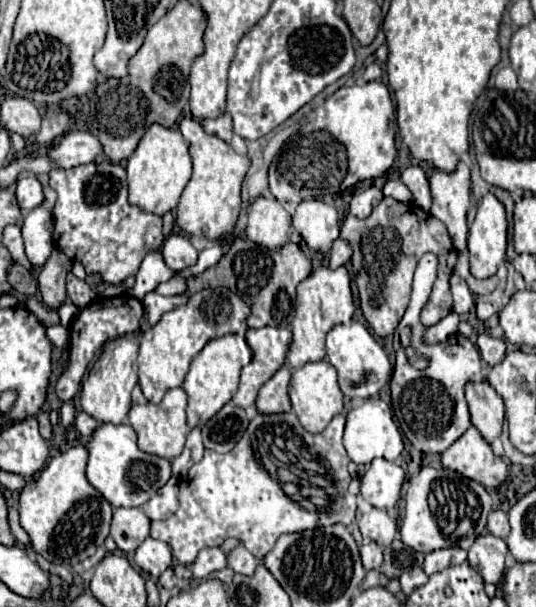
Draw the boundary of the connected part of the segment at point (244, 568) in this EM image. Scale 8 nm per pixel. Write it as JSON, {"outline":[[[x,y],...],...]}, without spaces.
{"outline":[[[239,544],[239,546],[233,548],[231,552],[227,552],[227,566],[229,566],[235,574],[253,576],[255,568],[257,568],[257,558],[255,558],[243,544]]]}

